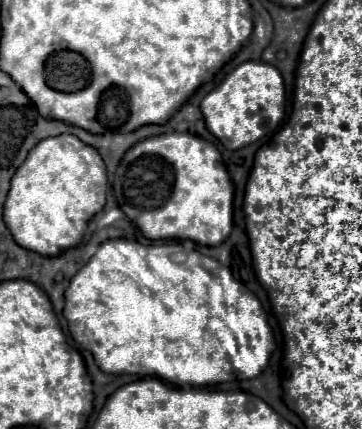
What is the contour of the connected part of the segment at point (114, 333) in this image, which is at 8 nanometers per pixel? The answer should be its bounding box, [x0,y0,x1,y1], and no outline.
[64,238,276,387]

